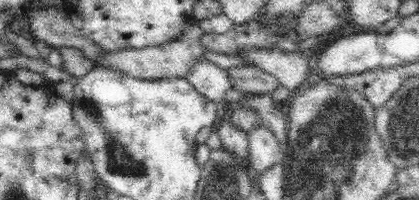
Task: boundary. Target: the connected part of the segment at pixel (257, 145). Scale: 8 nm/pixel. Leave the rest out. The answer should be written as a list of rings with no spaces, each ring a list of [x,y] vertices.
[[[265,126],[248,132],[248,142],[247,168],[251,178],[257,181],[265,170],[282,163],[284,155],[276,137]]]

